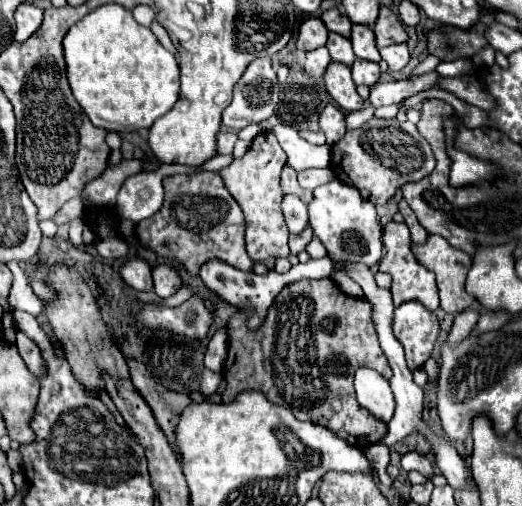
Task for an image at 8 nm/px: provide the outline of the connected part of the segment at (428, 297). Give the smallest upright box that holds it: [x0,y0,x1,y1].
[379,223,439,311]

